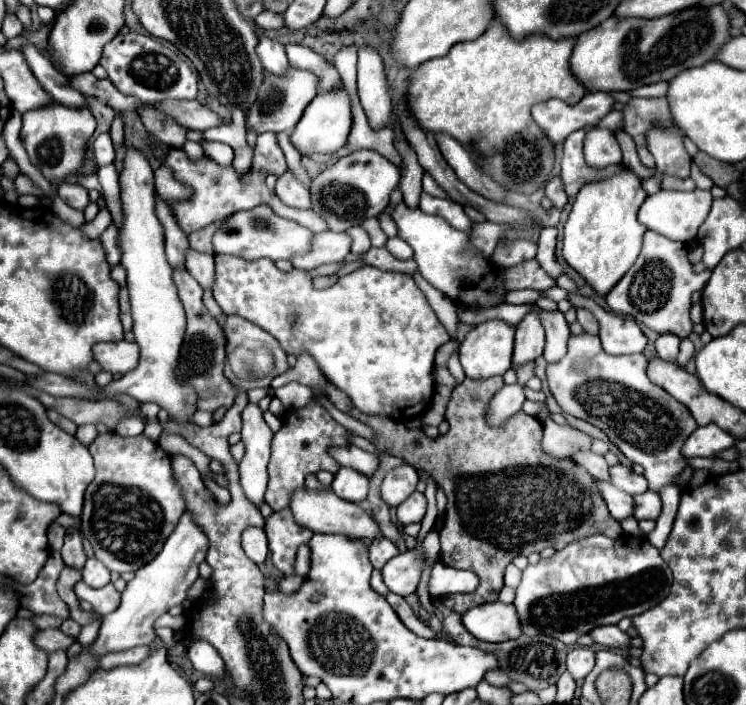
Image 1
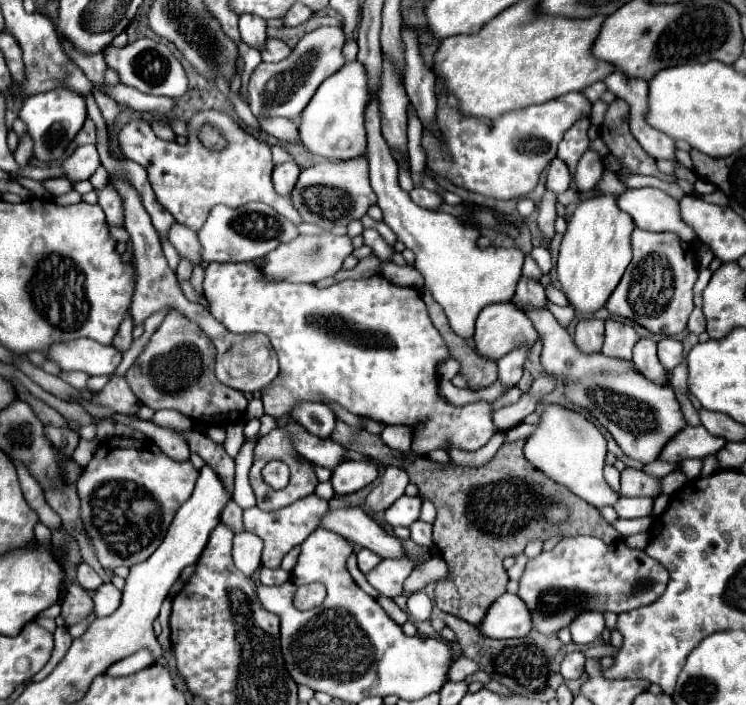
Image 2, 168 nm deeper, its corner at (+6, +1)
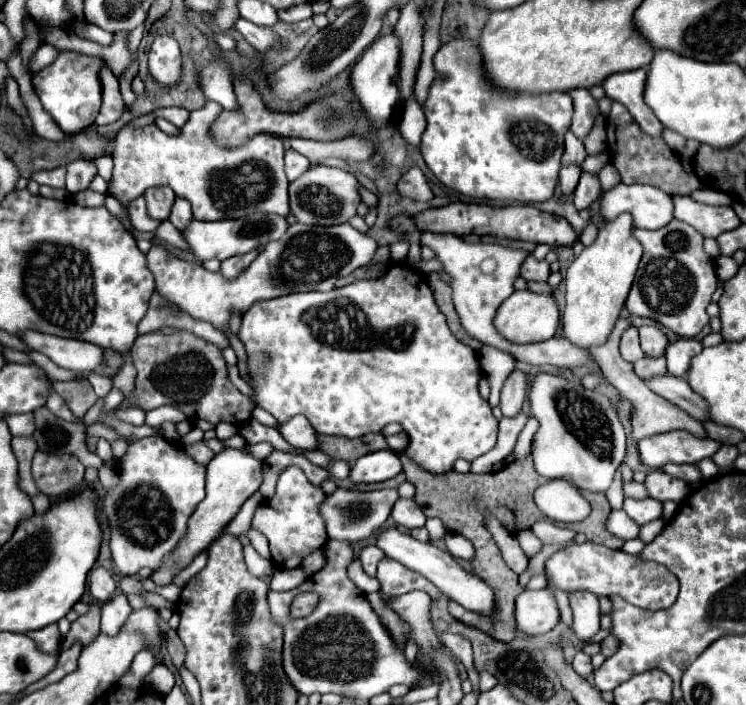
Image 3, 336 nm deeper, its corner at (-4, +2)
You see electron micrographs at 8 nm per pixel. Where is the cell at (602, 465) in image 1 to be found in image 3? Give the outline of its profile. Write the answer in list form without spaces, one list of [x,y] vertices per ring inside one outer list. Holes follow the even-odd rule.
[[[637,482],[623,484],[623,492],[625,492],[625,496],[631,496],[631,498],[647,498],[645,484],[637,484]]]

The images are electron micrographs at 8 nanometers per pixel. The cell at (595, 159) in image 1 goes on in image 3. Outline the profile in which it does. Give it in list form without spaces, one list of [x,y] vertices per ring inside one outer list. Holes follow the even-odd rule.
[[[583,172],[581,180],[573,192],[573,204],[577,210],[585,210],[589,208],[597,198],[601,196],[601,186],[599,186],[599,178],[593,174]]]

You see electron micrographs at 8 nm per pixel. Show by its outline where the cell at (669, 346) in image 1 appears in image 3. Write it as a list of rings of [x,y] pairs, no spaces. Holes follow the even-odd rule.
[[[679,338],[669,344],[665,356],[667,356],[667,372],[671,376],[685,378],[687,368],[691,364],[691,358],[697,356],[703,350],[703,344],[695,338]]]

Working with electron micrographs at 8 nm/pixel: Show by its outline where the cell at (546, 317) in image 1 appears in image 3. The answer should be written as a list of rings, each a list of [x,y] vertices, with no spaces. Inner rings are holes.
[[[529,254],[521,266],[521,276],[529,282],[529,280],[539,280],[539,282],[547,282],[549,276],[549,264],[545,260],[535,260],[533,254]]]

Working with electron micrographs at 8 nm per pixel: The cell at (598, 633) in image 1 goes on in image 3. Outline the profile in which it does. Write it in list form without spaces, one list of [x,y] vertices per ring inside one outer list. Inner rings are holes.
[[[571,592],[569,596],[573,610],[573,632],[581,640],[589,640],[599,632],[599,600],[591,592]]]

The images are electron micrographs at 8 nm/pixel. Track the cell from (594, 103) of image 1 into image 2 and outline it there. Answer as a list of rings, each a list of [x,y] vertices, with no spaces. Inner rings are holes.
[[[567,93],[563,97],[551,99],[541,105],[531,105],[531,107],[525,107],[519,111],[505,113],[497,119],[465,117],[459,113],[457,105],[451,99],[439,101],[437,103],[437,125],[445,139],[445,147],[441,147],[441,141],[437,141],[431,133],[423,131],[423,149],[427,153],[427,167],[433,173],[447,177],[453,185],[469,189],[469,191],[479,189],[475,193],[481,193],[487,197],[495,197],[495,199],[523,197],[537,185],[539,173],[547,167],[547,163],[551,163],[551,159],[555,159],[557,145],[559,145],[561,137],[565,135],[565,131],[581,117],[589,117],[589,113],[591,113],[591,101],[583,93]]]

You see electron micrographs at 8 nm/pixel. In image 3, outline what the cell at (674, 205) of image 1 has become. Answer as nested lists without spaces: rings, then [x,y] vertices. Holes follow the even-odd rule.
[[[617,184],[601,198],[601,216],[615,220],[619,214],[631,214],[635,228],[655,230],[673,220],[673,200],[655,186]]]

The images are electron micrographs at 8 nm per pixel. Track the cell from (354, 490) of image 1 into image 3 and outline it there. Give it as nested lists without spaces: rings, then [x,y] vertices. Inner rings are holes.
[[[393,450],[373,452],[359,458],[351,468],[351,482],[355,484],[369,484],[369,482],[383,482],[397,476],[403,470],[399,454]]]

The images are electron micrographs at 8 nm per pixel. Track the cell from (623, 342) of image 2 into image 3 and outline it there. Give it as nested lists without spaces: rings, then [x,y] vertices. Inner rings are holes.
[[[631,326],[621,338],[621,354],[627,362],[635,362],[635,360],[641,360],[645,356],[641,346],[639,346],[639,332],[635,326]]]

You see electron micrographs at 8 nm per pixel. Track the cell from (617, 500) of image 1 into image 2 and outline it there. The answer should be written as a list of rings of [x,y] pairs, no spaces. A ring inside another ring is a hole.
[[[547,405],[547,409],[541,415],[537,431],[531,433],[525,443],[525,457],[539,471],[549,475],[553,481],[567,485],[573,493],[577,493],[581,499],[595,505],[597,509],[613,507],[619,499],[619,495],[603,479],[605,453],[607,443],[601,431],[581,413],[563,409],[559,405]]]

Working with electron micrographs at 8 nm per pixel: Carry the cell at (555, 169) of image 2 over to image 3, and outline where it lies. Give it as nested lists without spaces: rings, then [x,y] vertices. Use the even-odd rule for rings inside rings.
[[[569,130],[565,134],[565,154],[563,154],[563,164],[583,164],[587,152],[585,152],[585,146],[583,142]]]

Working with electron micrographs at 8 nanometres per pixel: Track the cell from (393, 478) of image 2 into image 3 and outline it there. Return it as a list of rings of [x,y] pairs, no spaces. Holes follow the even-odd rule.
[[[337,488],[333,494],[325,496],[323,504],[319,504],[319,514],[325,520],[327,536],[331,540],[345,540],[345,542],[359,542],[359,540],[369,538],[373,532],[377,532],[385,524],[397,498],[399,498],[397,490],[357,492],[357,490]]]

